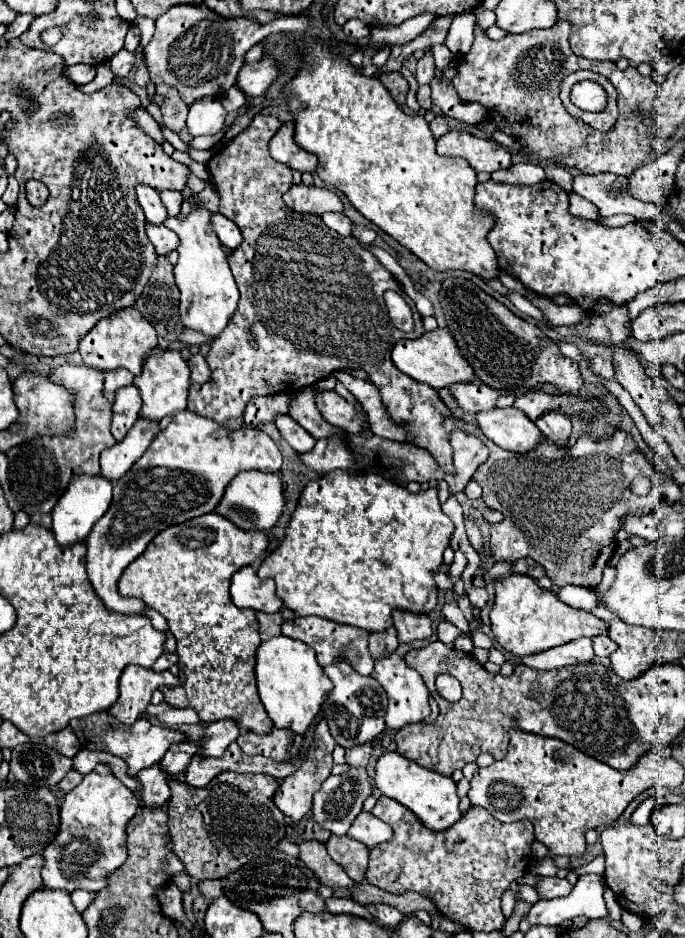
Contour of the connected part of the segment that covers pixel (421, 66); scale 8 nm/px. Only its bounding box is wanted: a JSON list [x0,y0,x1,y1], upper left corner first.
[417,50,435,84]

